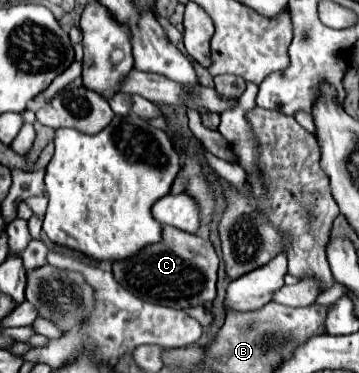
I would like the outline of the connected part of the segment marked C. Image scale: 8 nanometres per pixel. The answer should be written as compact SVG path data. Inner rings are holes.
M163 226L161 242L145 246L131 258L115 260L113 276L125 290L141 300L169 308L189 308L211 302L215 298L217 266L219 258L207 238L181 232L173 226ZM193 252L197 252L197 256Z

